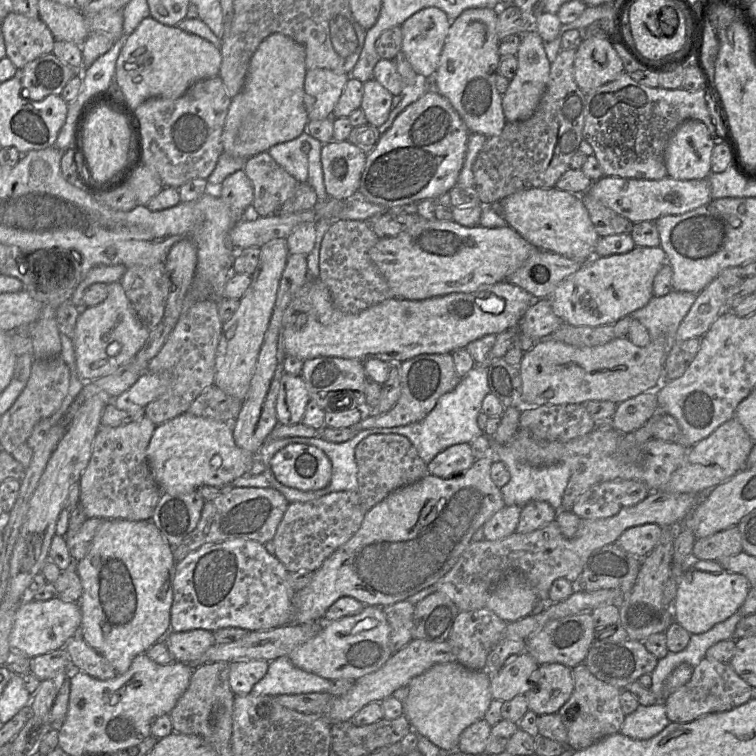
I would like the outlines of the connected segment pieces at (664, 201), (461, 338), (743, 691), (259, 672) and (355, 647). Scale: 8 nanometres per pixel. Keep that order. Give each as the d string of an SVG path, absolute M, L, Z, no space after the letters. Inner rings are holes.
M603 176L585 192L632 223L655 222L666 215L679 215L709 203L710 184L707 179L675 180L666 176L660 180Z
M309 279L306 284L300 289L300 291L292 299L288 307L286 308L283 315L283 340L284 350L286 355L291 355L299 358L302 361L313 359L316 357L338 357L345 359L353 359L360 362L364 362L369 358L376 358L383 360L391 364L399 364L405 360L411 359L421 354L447 354L452 353L457 349L465 348L470 342L477 340L485 335L494 334L497 335L508 328L519 327L520 321L524 314L535 299L524 289L517 285L511 284L508 281L501 281L490 285L481 286L474 292L471 293L450 293L444 296L433 297L423 300L408 300L403 298L390 298L384 300L376 305L373 305L361 312L352 314L346 313L340 310L333 302L332 296L328 288L318 279ZM301 314L306 315L307 321L300 328L297 328L295 323Z
M703 658L694 667L691 679L665 698L666 715L672 723L692 722L703 715L728 711L748 702L752 698L751 691L752 687L730 664Z
M263 659L233 661L229 667L229 685L235 695L247 695L267 673L269 661Z
M365 606L356 615L323 623L321 631L288 654L298 668L331 681L357 679L379 670L392 656L390 626L383 608Z

